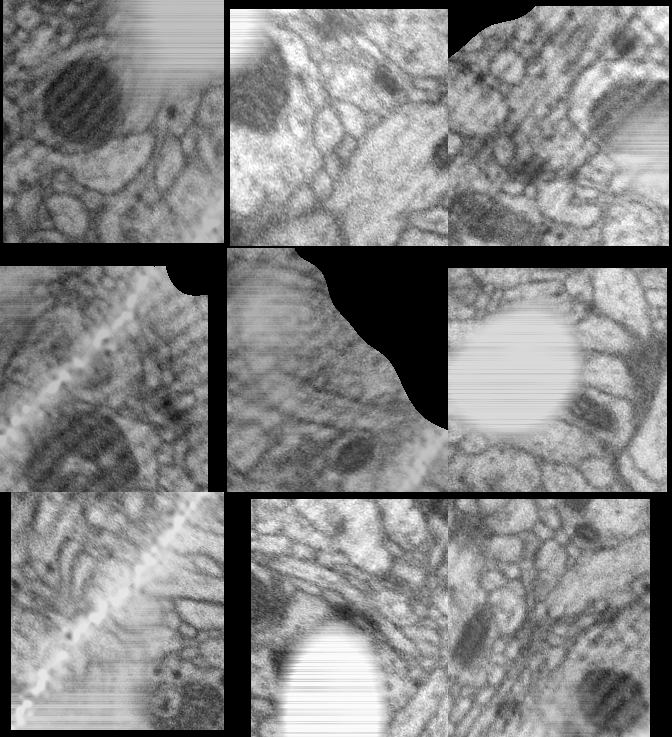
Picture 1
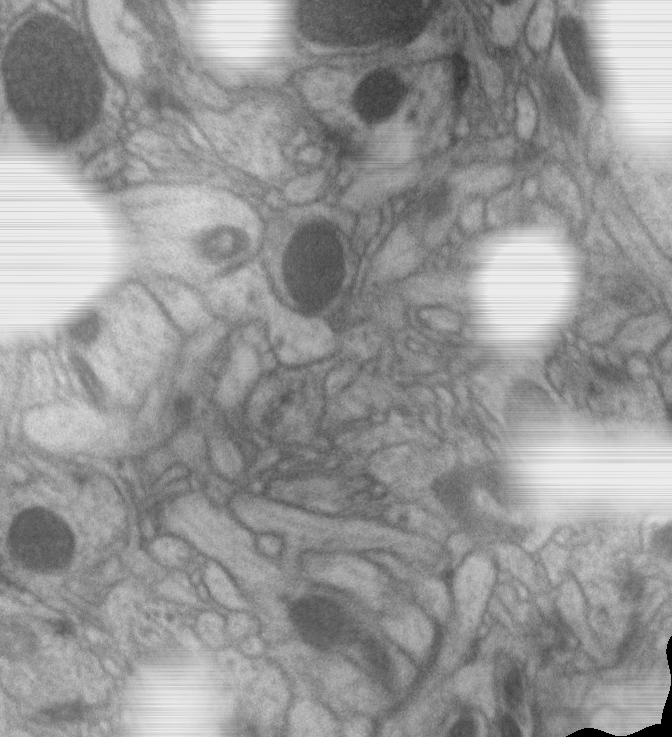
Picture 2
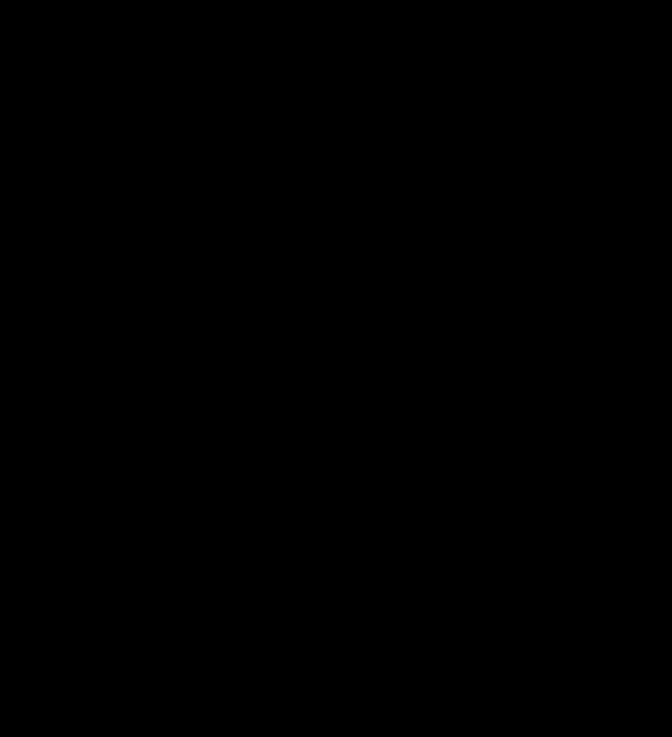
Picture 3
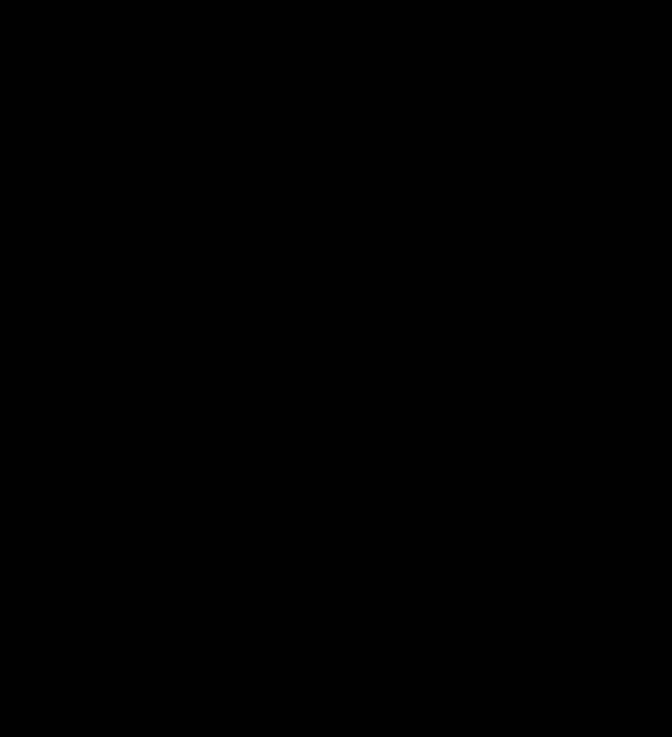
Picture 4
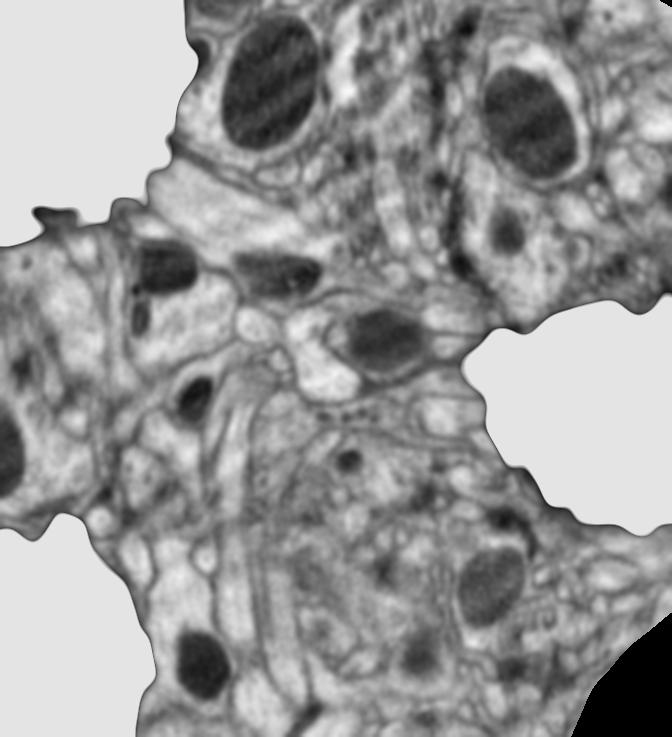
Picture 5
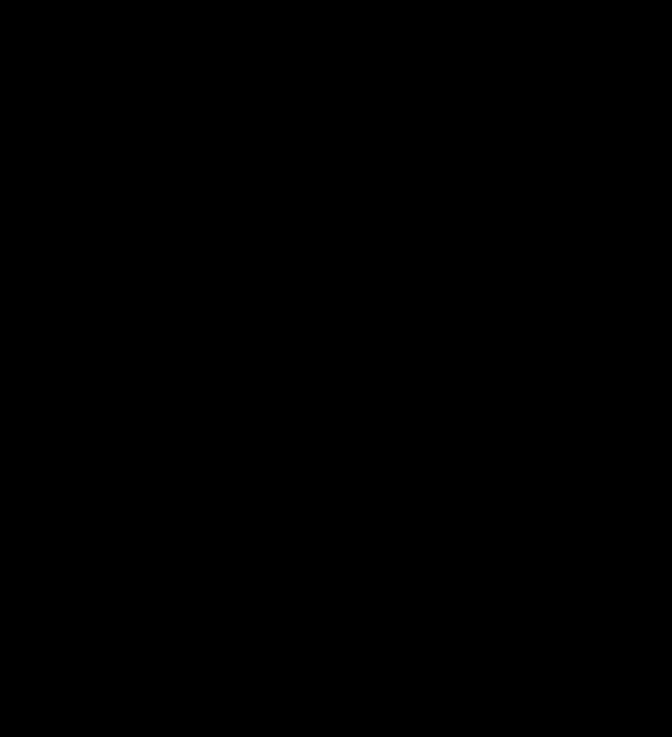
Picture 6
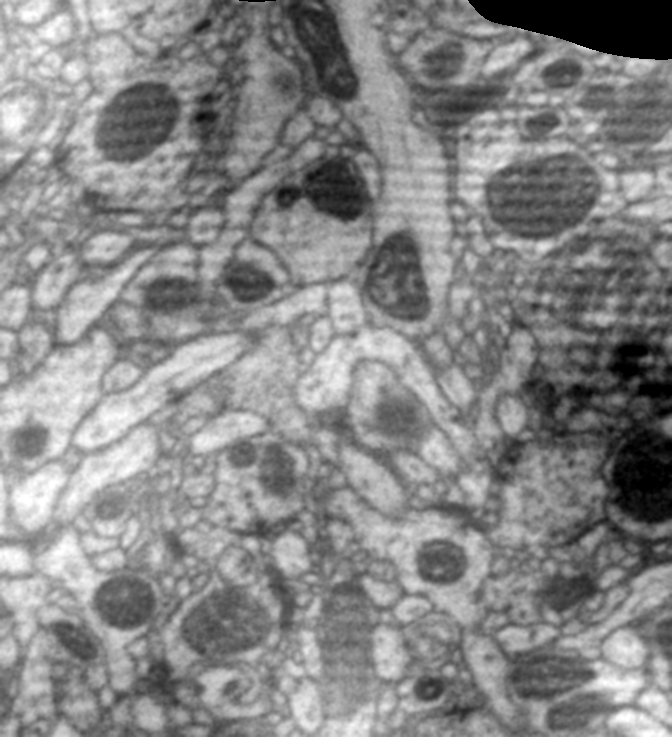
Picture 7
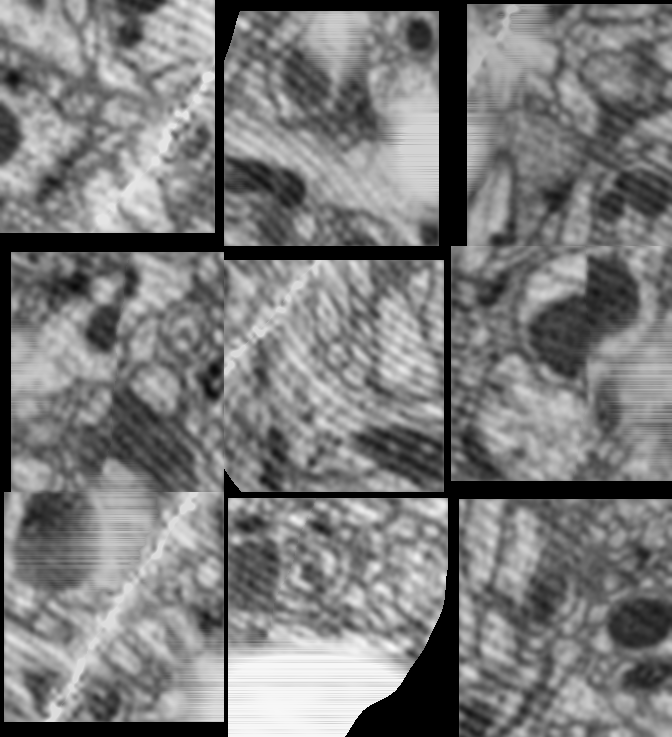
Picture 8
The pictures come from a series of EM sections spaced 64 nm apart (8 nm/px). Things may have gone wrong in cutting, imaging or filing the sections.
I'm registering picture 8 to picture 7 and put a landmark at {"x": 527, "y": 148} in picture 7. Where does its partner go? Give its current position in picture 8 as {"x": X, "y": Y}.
{"x": 432, "y": 59}

